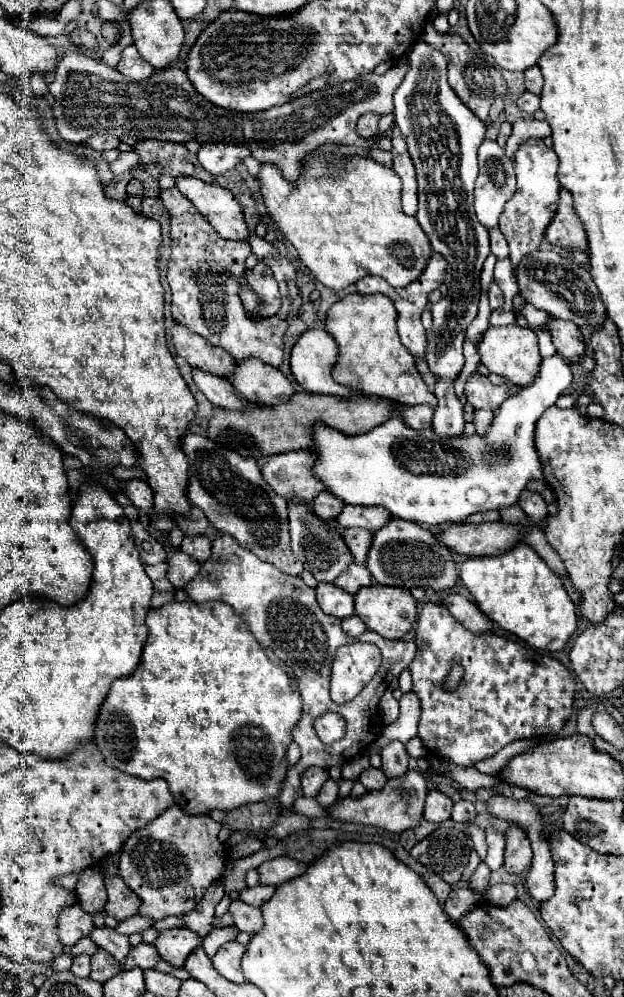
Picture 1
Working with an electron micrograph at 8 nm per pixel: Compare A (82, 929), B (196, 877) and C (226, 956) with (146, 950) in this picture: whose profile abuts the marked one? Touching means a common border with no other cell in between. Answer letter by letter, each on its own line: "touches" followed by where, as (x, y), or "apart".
A: apart
B: apart
C: apart

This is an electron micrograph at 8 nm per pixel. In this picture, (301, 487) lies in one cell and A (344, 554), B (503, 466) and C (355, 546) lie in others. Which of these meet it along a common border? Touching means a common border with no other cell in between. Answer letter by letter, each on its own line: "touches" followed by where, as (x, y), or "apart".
A: touches (299, 498)
B: touches (315, 472)
C: apart

